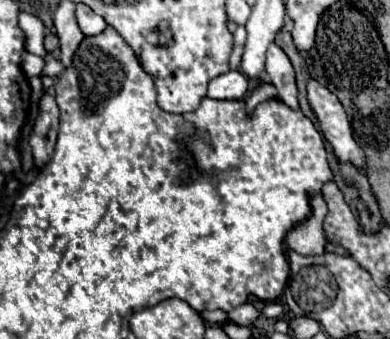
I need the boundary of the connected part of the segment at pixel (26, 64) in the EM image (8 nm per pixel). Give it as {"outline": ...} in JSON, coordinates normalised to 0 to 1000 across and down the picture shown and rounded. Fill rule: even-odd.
{"outline":[[[59,150],[59,168],[54,168],[54,204],[64,209],[69,227],[85,227],[85,221],[100,221],[105,204],[110,204],[110,174],[74,156],[74,150]]]}

